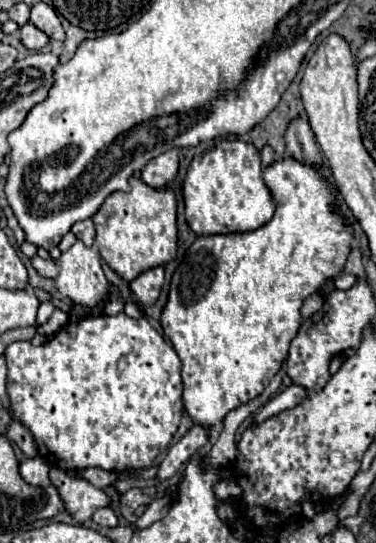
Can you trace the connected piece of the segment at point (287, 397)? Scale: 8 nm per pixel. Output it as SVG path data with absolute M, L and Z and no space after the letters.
M290 385L288 389L284 389L284 391L278 393L276 397L272 397L272 399L262 407L262 411L254 417L254 421L258 423L258 421L264 421L264 419L268 419L268 417L284 411L284 409L292 409L296 403L304 401L308 395L310 395L308 389L298 387L298 385Z

